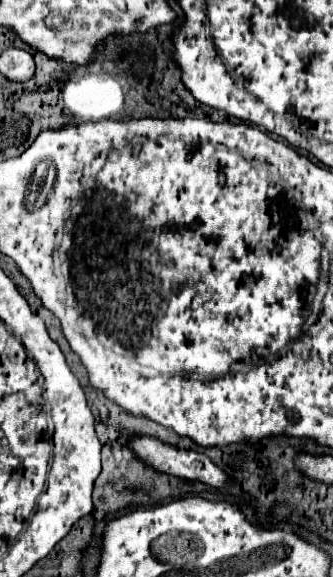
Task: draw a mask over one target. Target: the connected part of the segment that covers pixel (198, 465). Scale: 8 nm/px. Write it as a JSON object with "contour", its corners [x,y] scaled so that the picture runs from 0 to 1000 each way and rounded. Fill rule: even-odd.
{"contour":[[[405,756],[387,773],[417,787],[417,794],[453,804],[477,818],[526,821],[562,832],[598,832],[610,839],[670,846],[688,832],[664,811],[652,811],[616,787],[580,780],[520,776],[453,756]]]}

